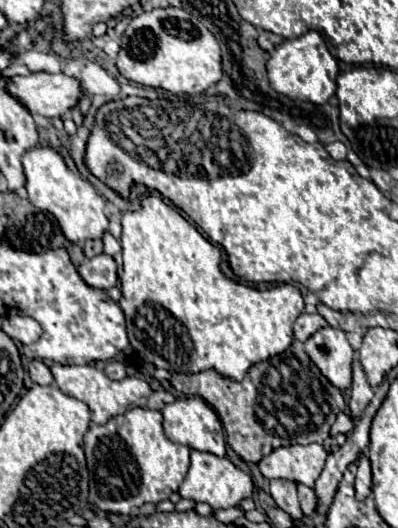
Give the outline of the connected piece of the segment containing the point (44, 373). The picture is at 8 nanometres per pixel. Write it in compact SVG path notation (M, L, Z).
M32 360L28 366L28 374L36 384L54 384L54 376L42 360Z

